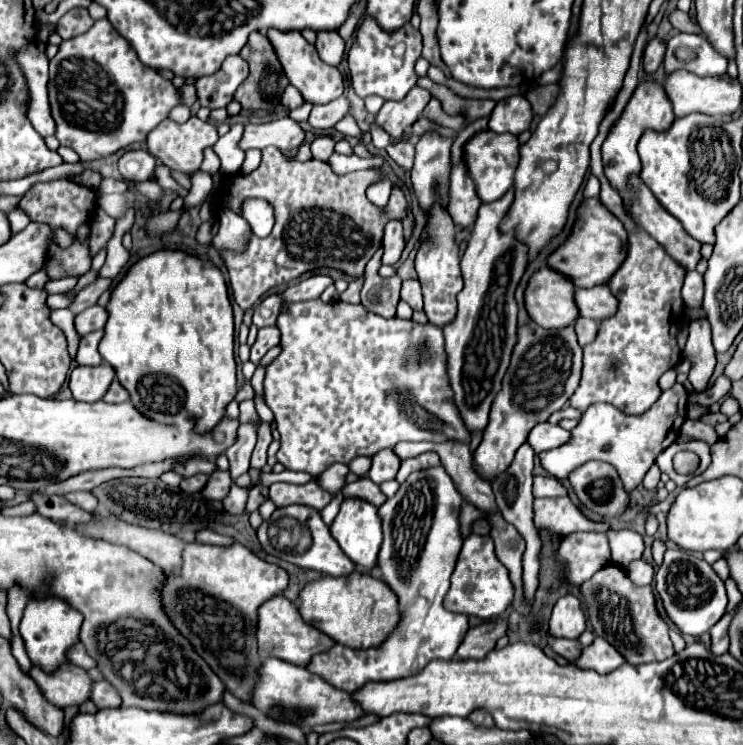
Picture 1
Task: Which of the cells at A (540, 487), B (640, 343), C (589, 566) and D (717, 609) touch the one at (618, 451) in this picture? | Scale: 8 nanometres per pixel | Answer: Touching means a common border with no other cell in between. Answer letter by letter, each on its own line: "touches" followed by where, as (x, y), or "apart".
A: touches (554, 477)
B: touches (621, 409)
C: apart
D: apart

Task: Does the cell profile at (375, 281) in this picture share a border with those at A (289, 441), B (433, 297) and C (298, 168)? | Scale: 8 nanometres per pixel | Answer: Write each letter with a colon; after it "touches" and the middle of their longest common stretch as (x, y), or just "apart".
A: touches (376, 313)
B: apart
C: touches (368, 261)

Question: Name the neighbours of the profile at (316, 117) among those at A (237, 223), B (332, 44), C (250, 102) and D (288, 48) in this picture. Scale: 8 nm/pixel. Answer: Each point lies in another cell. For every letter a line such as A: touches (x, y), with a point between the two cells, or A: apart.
A: apart
B: apart
C: apart
D: touches (330, 101)

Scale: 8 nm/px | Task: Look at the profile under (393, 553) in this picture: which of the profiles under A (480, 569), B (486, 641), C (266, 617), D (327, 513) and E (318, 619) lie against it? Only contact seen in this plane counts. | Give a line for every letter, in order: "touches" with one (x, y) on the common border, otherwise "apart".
A: touches (450, 585)
B: touches (460, 643)
C: touches (319, 653)
D: apart
E: touches (392, 631)

